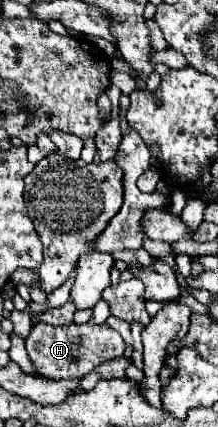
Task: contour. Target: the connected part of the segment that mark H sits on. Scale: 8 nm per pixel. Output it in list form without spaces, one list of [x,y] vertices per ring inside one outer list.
[[[86,322],[80,326],[68,324],[60,328],[54,328],[50,324],[36,324],[26,340],[26,352],[40,376],[62,380],[62,378],[86,376],[98,364],[120,358],[124,354],[124,340],[116,330],[112,330],[106,324],[96,326],[94,322]]]

